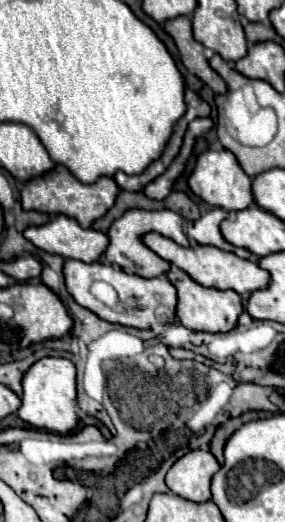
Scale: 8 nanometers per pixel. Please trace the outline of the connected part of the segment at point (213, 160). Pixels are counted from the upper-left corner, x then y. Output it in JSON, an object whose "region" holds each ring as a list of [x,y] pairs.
{"region":[[[207,150],[197,158],[195,170],[189,176],[189,188],[195,196],[203,198],[211,206],[219,206],[225,210],[245,210],[251,202],[251,178],[241,170],[237,158],[229,150]]]}

